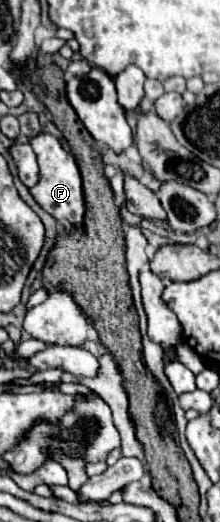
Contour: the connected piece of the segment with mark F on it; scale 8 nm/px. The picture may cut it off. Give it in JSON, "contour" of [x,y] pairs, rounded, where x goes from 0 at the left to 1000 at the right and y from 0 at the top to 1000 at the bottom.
{"contour":[[[173,255],[136,266],[136,278],[173,301],[173,320],[182,320],[182,343],[155,358],[136,358],[136,374],[155,385],[227,408],[264,427],[355,439],[382,427],[382,408],[391,408],[391,385],[382,385],[382,366],[373,366],[373,339],[364,324],[345,316],[345,305],[327,301],[318,289],[300,289],[273,274],[264,262],[227,255]]]}

